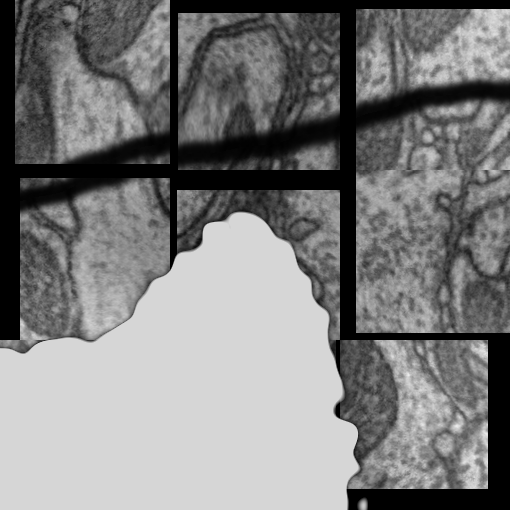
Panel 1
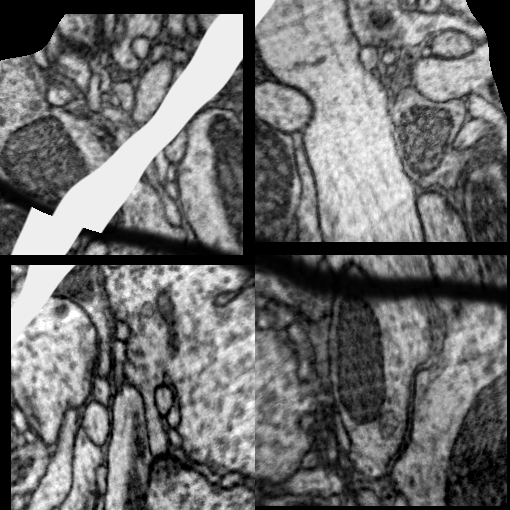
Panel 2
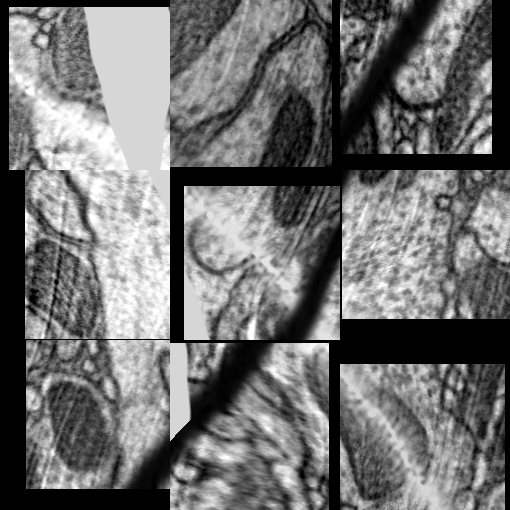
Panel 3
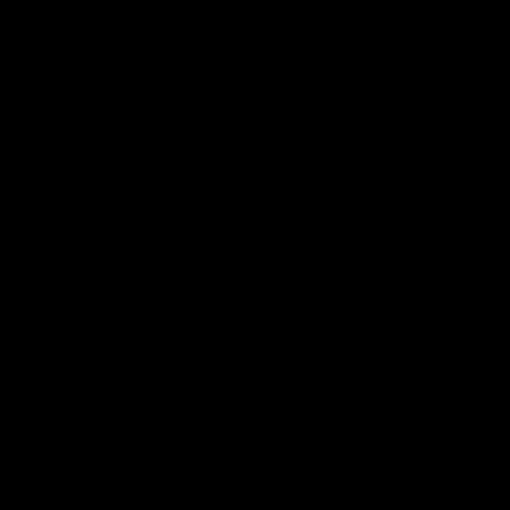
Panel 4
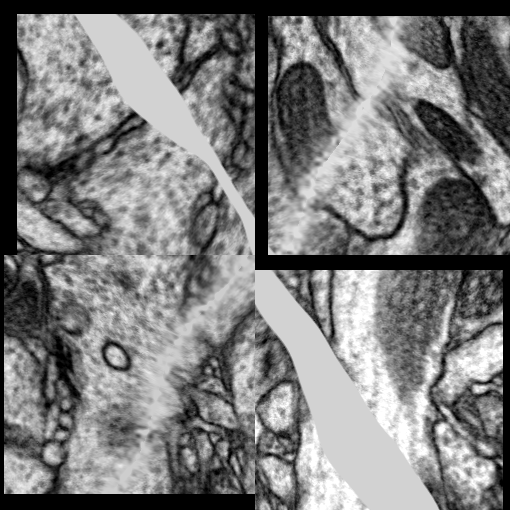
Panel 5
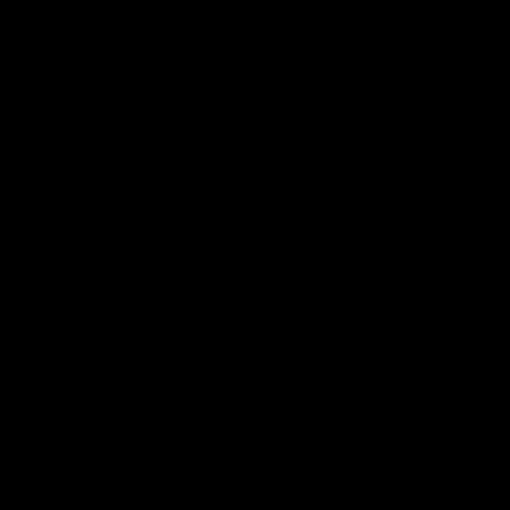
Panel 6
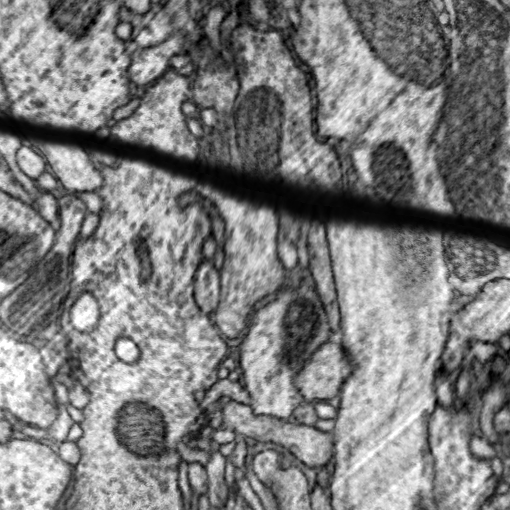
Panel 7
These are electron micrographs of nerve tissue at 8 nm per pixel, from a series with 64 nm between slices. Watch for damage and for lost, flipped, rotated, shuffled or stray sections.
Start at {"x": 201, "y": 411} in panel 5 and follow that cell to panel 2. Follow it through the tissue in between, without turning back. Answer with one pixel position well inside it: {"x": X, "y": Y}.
{"x": 153, "y": 87}

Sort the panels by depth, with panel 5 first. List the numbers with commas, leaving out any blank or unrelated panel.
5, 7, 2, 3, 1

